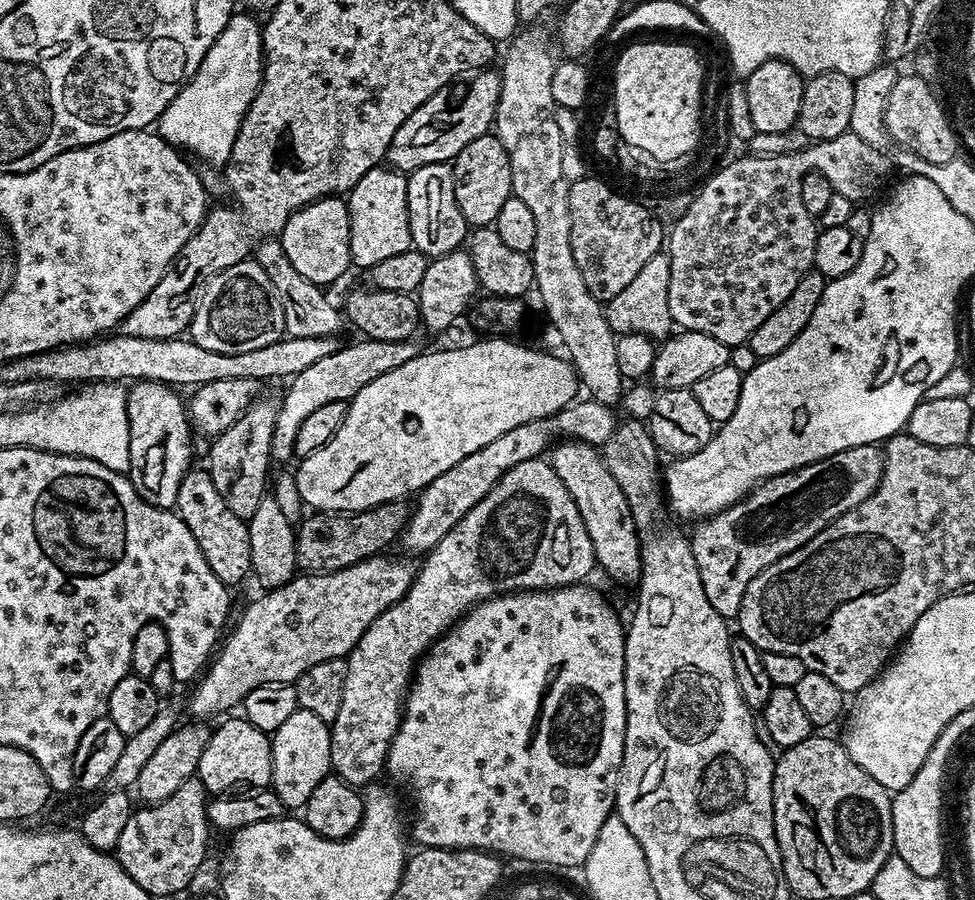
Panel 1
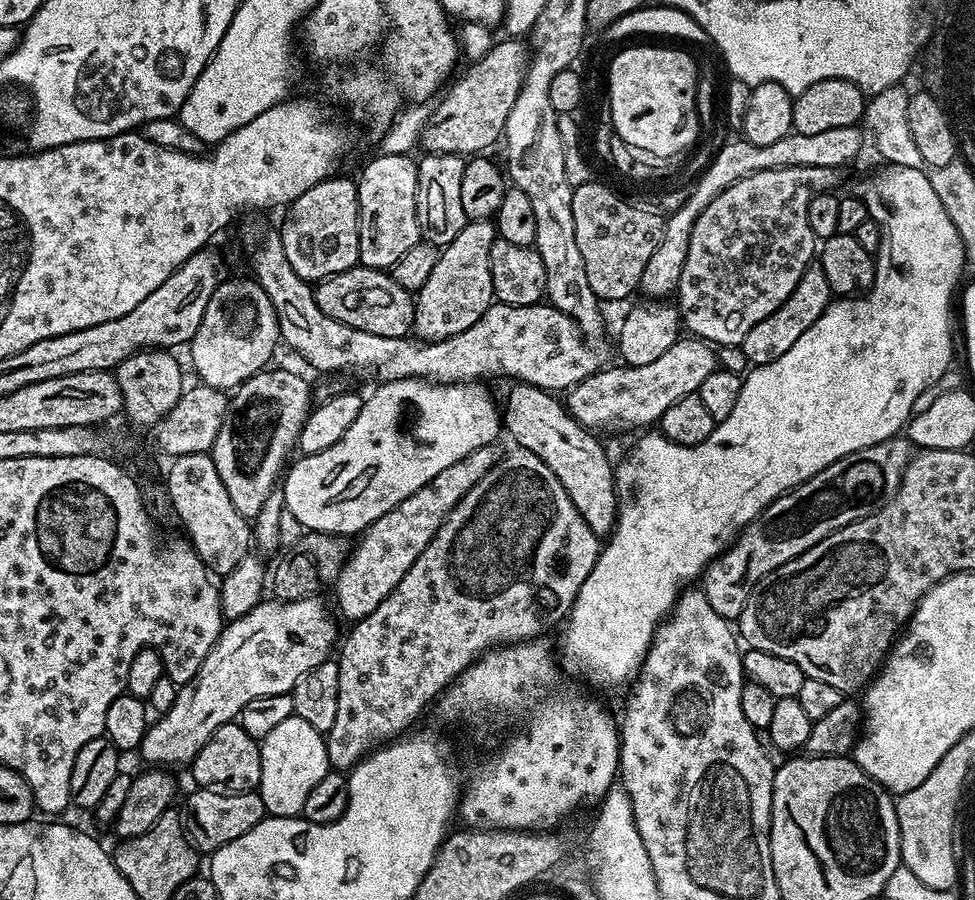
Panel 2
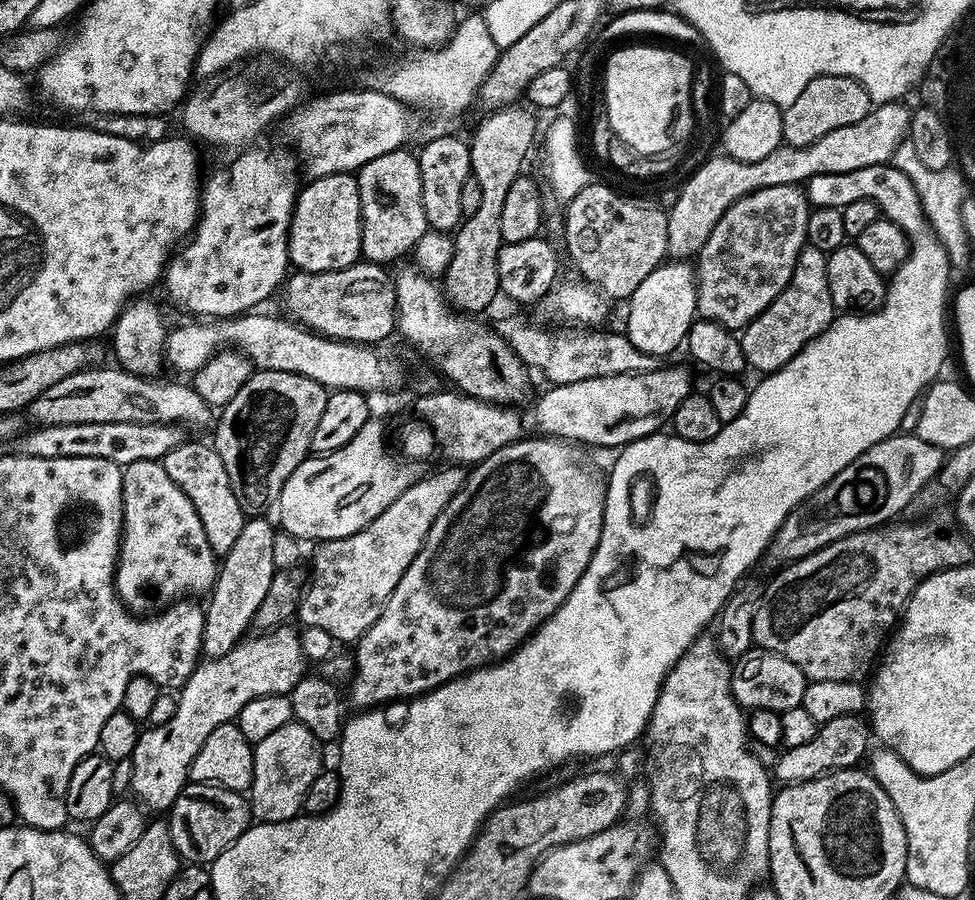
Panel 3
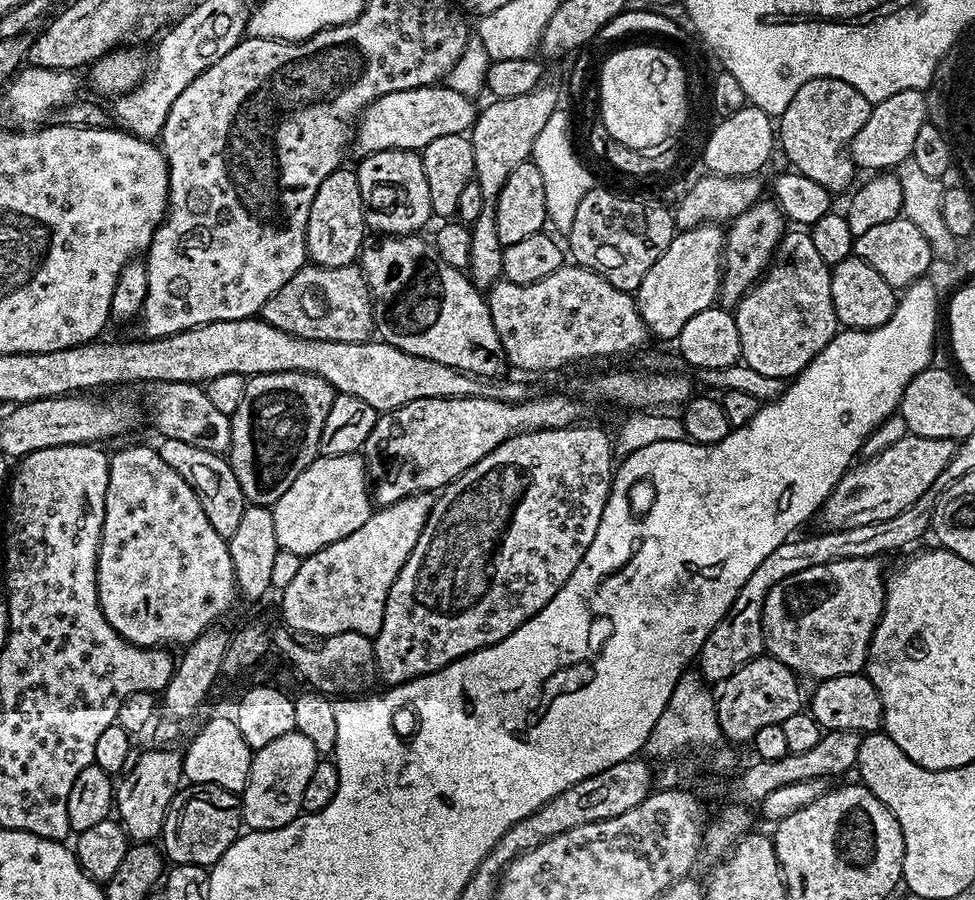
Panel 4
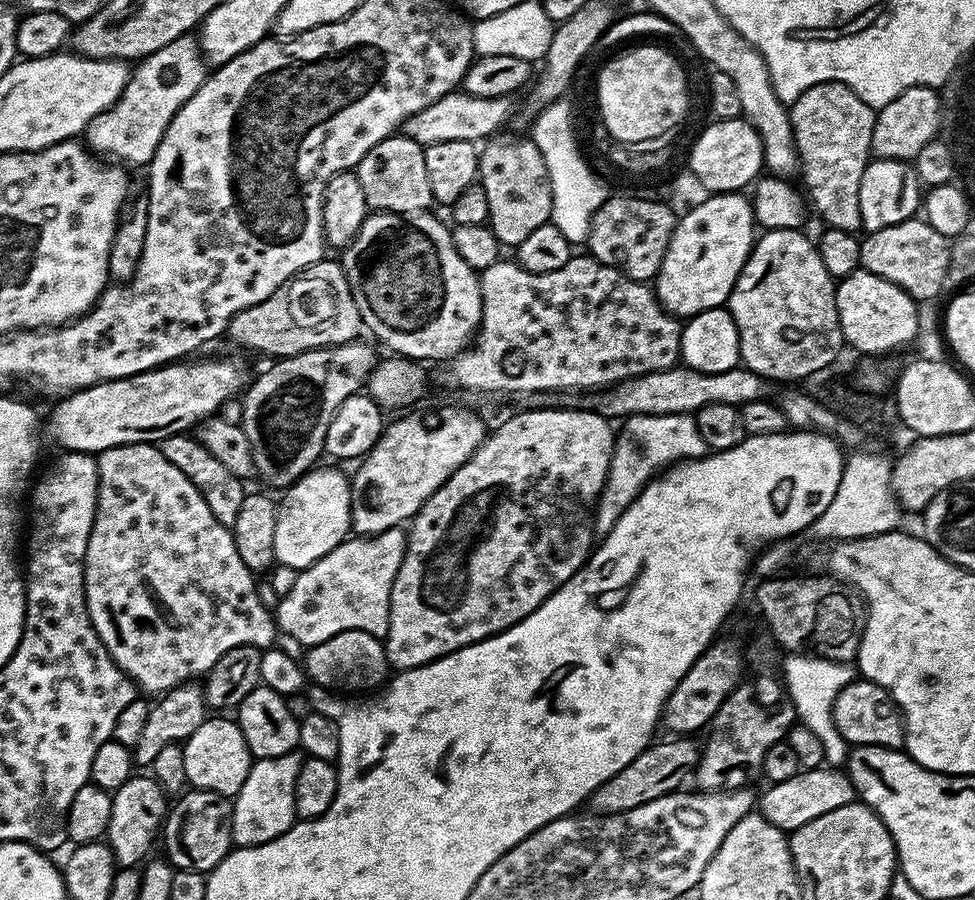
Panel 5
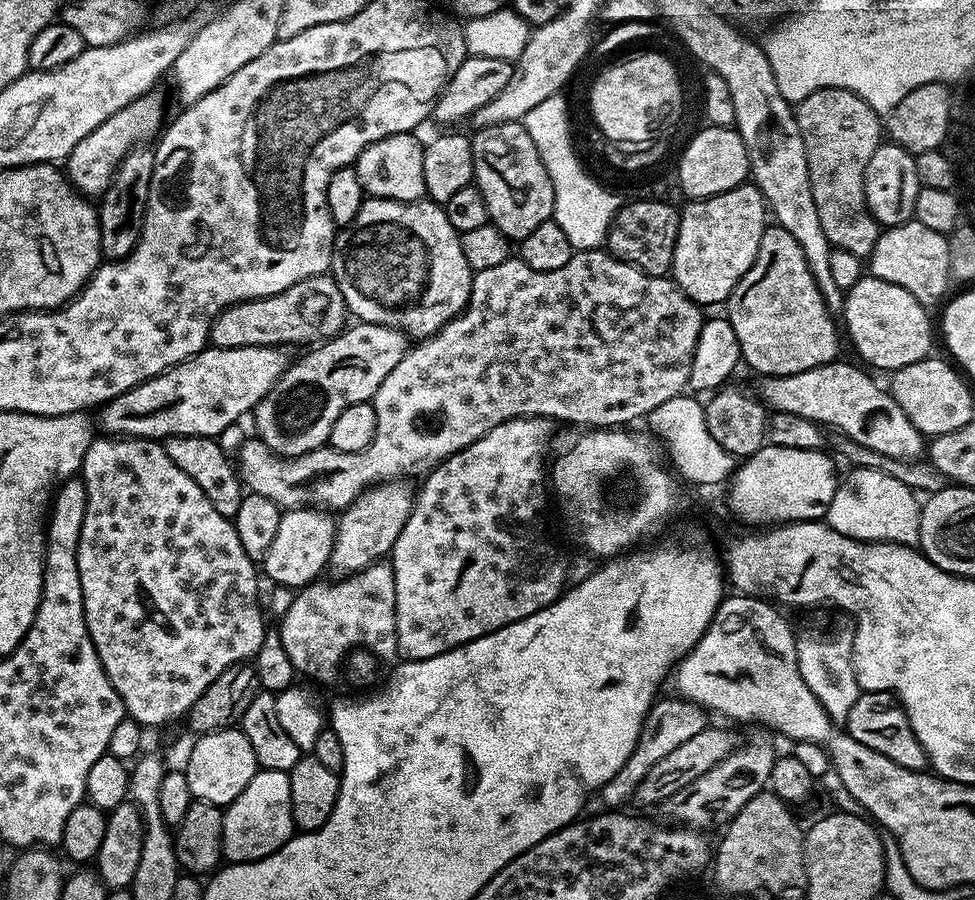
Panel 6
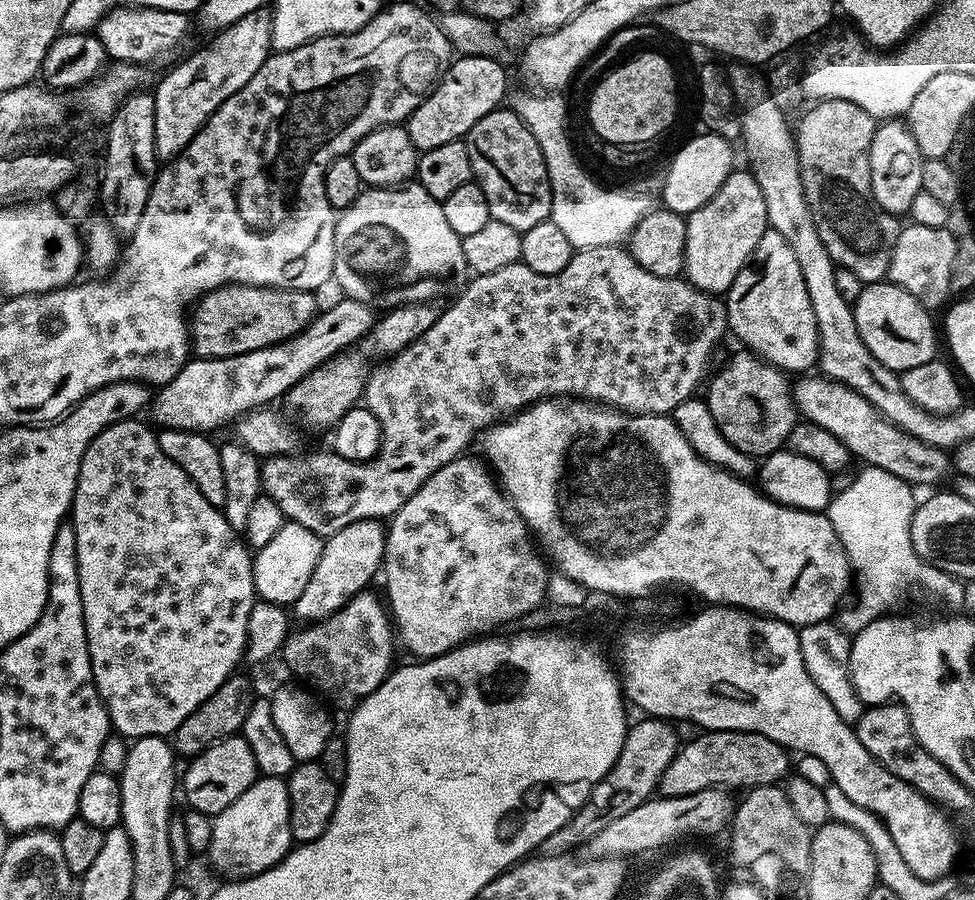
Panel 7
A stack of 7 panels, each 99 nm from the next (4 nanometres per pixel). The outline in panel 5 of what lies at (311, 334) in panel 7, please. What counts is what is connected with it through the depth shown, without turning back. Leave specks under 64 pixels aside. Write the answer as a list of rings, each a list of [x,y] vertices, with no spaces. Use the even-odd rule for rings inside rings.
[[[195,360],[165,364],[163,368],[152,368],[148,372],[139,372],[121,380],[107,380],[89,388],[79,388],[76,392],[57,399],[48,420],[46,416],[49,438],[69,452],[99,454],[114,446],[156,444],[167,436],[178,436],[195,429],[208,417],[217,415],[227,400],[237,399],[246,388],[244,372],[234,361]]]

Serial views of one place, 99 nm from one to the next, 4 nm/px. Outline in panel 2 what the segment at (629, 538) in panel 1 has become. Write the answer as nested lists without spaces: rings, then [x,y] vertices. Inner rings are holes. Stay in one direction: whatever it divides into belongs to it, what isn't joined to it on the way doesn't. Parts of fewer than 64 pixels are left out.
[[[525,382],[513,383],[508,397],[502,400],[502,424],[519,447],[542,458],[562,486],[584,521],[597,538],[604,538],[616,527],[616,474],[614,460],[600,445],[601,437],[595,431],[583,428],[568,413],[567,407],[555,400],[551,391],[544,391]]]

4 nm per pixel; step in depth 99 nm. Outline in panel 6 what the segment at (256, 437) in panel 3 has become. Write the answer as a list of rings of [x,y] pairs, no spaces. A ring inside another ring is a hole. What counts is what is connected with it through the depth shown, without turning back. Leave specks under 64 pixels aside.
[[[353,323],[335,336],[317,343],[301,360],[293,359],[274,386],[258,402],[255,435],[274,454],[301,456],[328,444],[330,426],[338,414],[351,404],[371,401],[380,392],[382,378],[402,362],[410,347],[409,337],[403,332],[377,324]]]

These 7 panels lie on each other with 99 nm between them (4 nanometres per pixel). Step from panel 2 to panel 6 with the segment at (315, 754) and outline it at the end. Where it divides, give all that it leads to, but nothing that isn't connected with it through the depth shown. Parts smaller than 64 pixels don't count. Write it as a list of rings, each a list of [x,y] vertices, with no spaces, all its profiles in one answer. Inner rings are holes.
[[[269,768],[257,770],[254,778],[250,778],[250,786],[246,786],[246,790],[223,809],[223,814],[222,856],[225,861],[241,864],[274,854],[274,850],[294,834],[288,773]]]

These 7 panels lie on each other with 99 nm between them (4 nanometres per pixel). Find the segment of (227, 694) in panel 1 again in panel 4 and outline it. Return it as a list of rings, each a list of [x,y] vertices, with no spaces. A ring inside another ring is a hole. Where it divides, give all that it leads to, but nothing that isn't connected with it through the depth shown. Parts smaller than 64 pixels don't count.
[[[152,746],[149,752],[141,751],[134,770],[123,773],[115,785],[114,812],[129,841],[152,842],[164,831],[168,807],[177,792],[181,791],[184,775],[181,753],[172,751],[176,750],[168,746]]]

